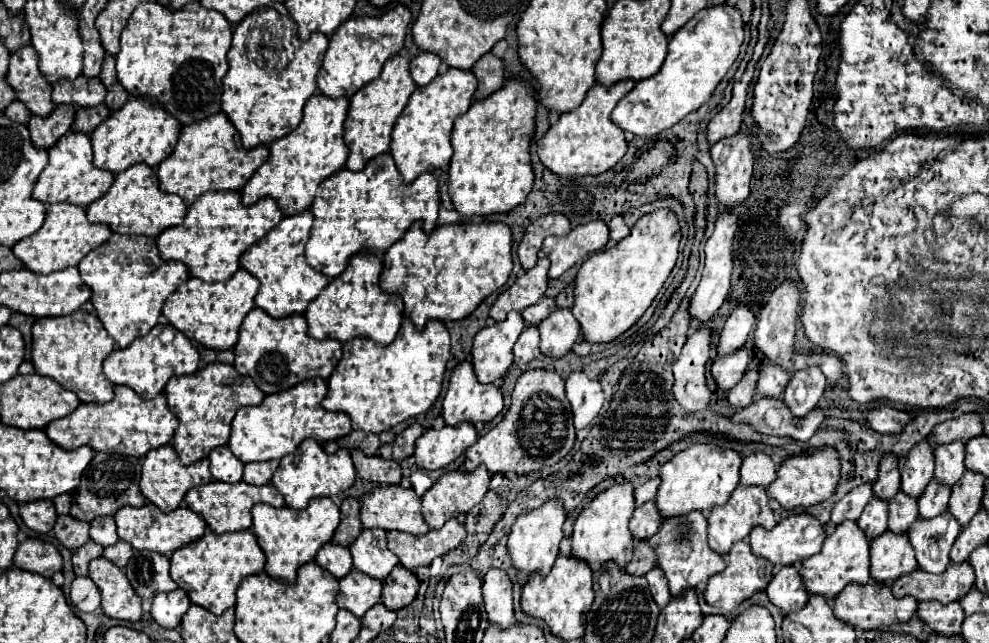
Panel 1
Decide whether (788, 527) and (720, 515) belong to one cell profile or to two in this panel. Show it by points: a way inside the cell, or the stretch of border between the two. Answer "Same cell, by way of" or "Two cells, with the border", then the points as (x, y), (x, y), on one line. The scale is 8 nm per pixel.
Two cells, with the border (748, 539), (751, 530), (755, 526), (771, 529), (778, 524), (778, 520)

